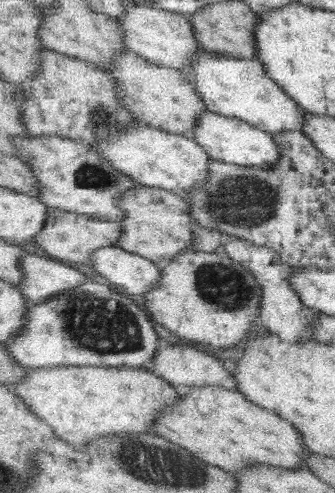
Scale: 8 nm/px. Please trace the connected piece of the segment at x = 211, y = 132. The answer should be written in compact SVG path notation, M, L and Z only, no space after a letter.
M206 110L190 135L208 152L214 161L270 169L281 159L274 134L243 119L216 114Z

